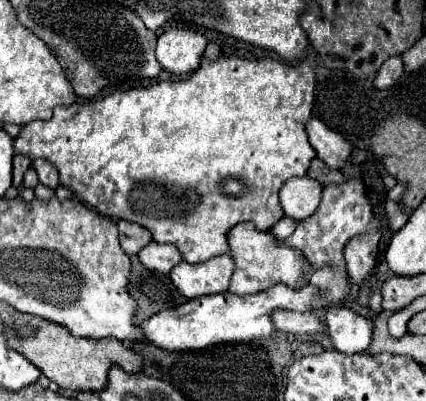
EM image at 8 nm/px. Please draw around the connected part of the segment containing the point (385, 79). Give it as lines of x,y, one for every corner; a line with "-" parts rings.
399,56
399,58
389,58
389,60
383,62
383,66
379,68
373,84
375,84
377,90
387,90
387,88
391,88
401,76
403,76
403,60
401,60
401,56

